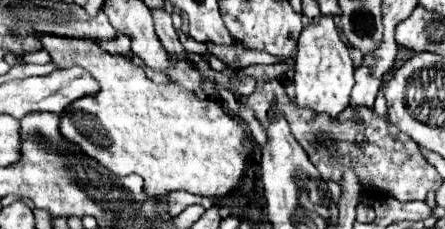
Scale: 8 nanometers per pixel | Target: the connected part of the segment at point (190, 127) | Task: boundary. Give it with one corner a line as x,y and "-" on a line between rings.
65,38
65,52
61,50
49,52
55,68
81,66
99,82
97,94
77,98
61,114
59,130
67,142
75,144
83,154
91,156
93,160
97,160
99,164
103,164
115,174
127,176
129,172
133,172
143,176
145,192
153,198
161,198
175,190
187,190
191,194
201,194
209,198
223,198
239,186
241,174
245,170
245,160
251,152
251,142
241,122
229,116
221,104
217,104
211,98
201,98
175,82
167,86
155,84
153,80
147,78
141,66
133,64
125,56
105,52
95,40
77,38
77,50
75,50
75,42
67,44
67,40
69,38

